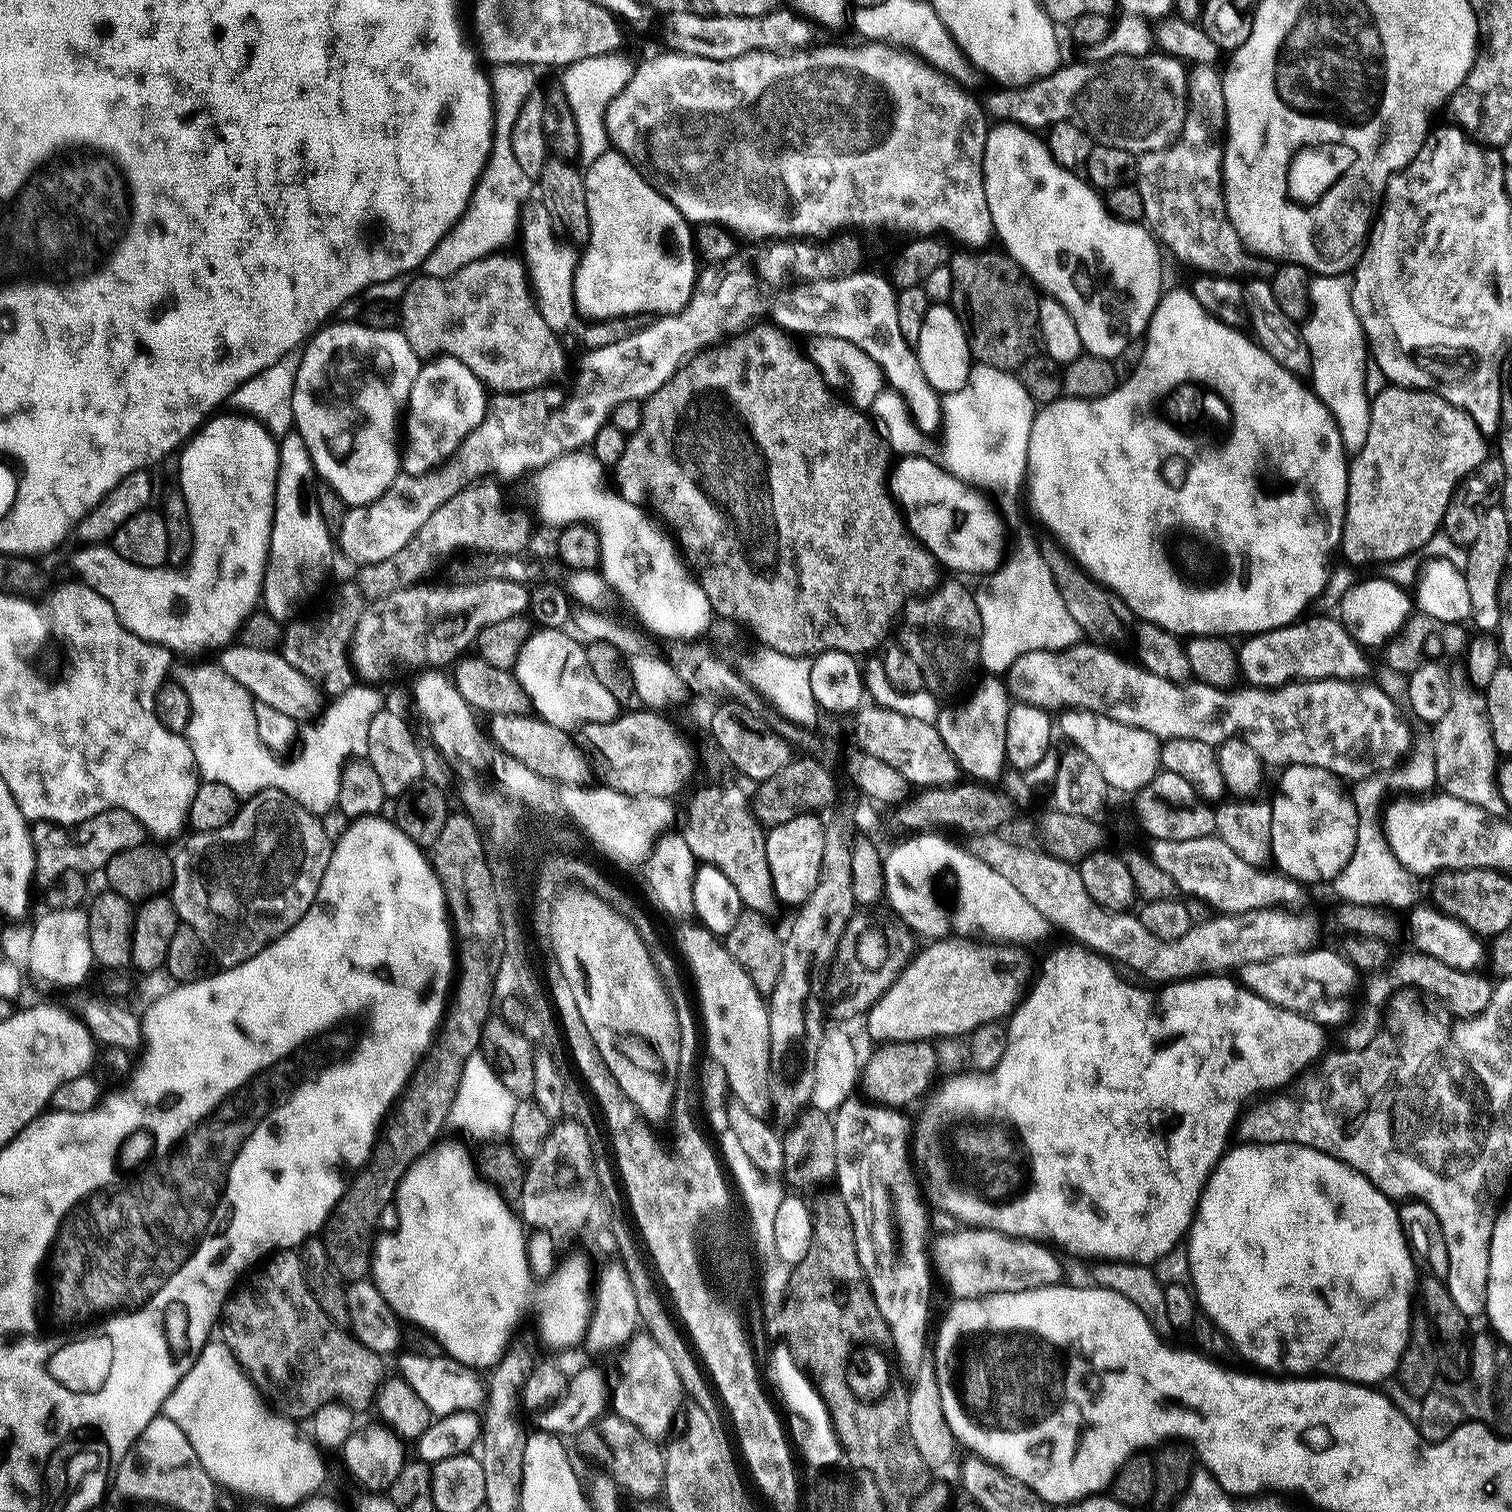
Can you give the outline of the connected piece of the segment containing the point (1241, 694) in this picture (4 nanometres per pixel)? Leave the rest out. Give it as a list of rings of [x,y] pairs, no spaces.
[[[1079,642],[1057,652],[1038,650],[1017,658],[1006,673],[1009,693],[1019,703],[1029,704],[1033,708],[1084,708],[1088,712],[1097,712],[1106,718],[1114,718],[1114,722],[1146,730],[1161,742],[1174,738],[1194,738],[1198,742],[1219,746],[1226,740],[1239,738],[1252,747],[1254,754],[1258,754],[1265,765],[1318,766],[1351,782],[1371,780],[1379,777],[1379,772],[1390,771],[1412,748],[1412,732],[1399,706],[1382,689],[1374,688],[1368,682],[1357,684],[1344,680],[1312,680],[1285,684],[1283,688],[1273,690],[1243,686],[1234,692],[1231,687],[1215,688],[1214,685],[1199,682],[1158,678],[1158,674],[1141,668],[1139,663],[1131,659],[1128,661],[1108,648],[1099,648],[1096,645],[1099,643],[1088,643],[1092,644]]]

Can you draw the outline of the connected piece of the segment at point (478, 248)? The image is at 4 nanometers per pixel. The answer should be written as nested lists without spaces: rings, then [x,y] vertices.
[[[497,64],[491,69],[492,82],[492,152],[486,166],[476,183],[476,189],[468,203],[468,209],[460,215],[460,221],[434,246],[434,250],[422,265],[428,274],[447,274],[462,270],[470,262],[483,256],[491,256],[505,247],[504,243],[516,236],[520,223],[520,214],[529,203],[534,192],[534,181],[526,175],[516,161],[510,143],[510,134],[514,134],[514,122],[518,119],[518,110],[522,102],[530,95],[530,90],[538,87],[538,81],[531,67],[526,64]]]

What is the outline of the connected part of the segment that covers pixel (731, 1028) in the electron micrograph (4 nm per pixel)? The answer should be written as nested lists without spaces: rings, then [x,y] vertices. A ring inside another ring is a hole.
[[[690,922],[681,923],[684,925],[676,932],[674,948],[679,959],[684,964],[688,963],[692,980],[696,983],[702,1036],[705,1041],[708,1039],[707,1055],[722,1066],[729,1093],[743,1103],[751,1114],[767,1117],[770,1112],[768,1071],[771,1068],[769,1005],[754,982],[750,982],[750,974],[746,974],[746,970],[738,966],[721,937],[715,936],[699,922],[686,923]]]

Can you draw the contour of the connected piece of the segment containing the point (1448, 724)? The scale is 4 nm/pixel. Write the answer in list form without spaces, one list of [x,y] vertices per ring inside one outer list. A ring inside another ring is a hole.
[[[1459,690],[1453,691],[1452,704],[1431,730],[1433,732],[1430,764],[1434,769],[1435,783],[1440,783],[1439,791],[1462,802],[1473,804],[1489,816],[1503,817],[1509,811],[1506,802],[1502,802],[1500,792],[1492,792],[1492,785],[1496,783],[1498,753],[1494,746],[1494,738],[1488,740],[1492,731],[1488,721],[1487,699],[1480,694],[1469,695]],[[1466,701],[1468,708],[1464,708]]]

